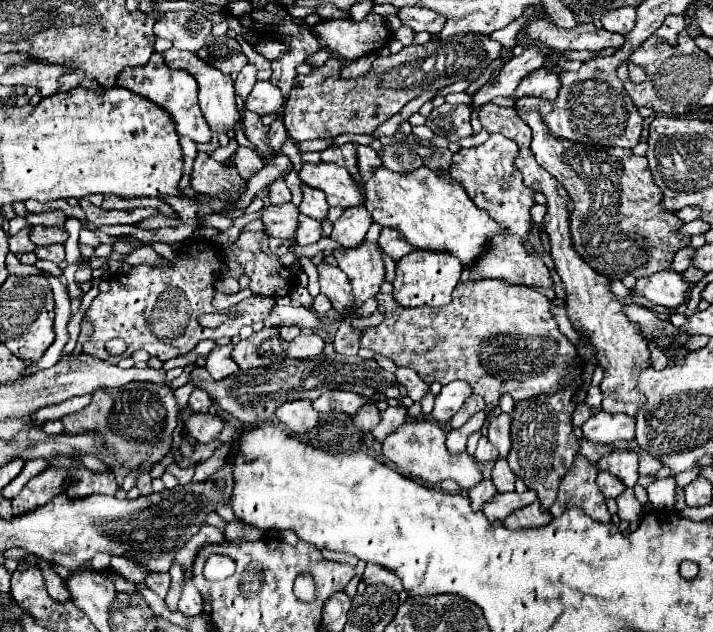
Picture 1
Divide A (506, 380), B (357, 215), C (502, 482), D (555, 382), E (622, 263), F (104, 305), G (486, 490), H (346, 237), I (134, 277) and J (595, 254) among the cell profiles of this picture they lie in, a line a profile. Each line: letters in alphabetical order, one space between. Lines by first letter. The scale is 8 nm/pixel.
A D
B H
C
E J
F I
G

